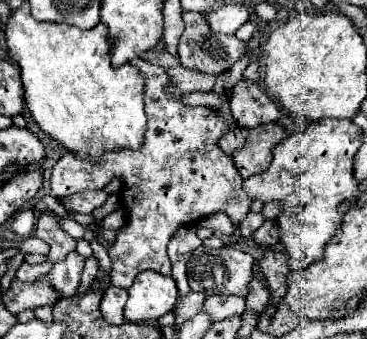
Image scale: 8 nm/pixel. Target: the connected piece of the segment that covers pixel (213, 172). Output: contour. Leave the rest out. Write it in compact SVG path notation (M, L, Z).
M130 59L138 71L142 71L146 83L144 83L144 113L148 117L146 123L146 135L144 135L144 145L138 151L112 151L110 155L102 155L102 163L90 163L86 159L78 159L74 153L66 153L64 157L58 159L58 163L52 169L50 177L50 195L60 199L74 195L78 191L88 191L88 189L104 189L106 183L110 183L114 177L120 177L124 181L124 205L128 213L128 223L120 231L118 239L114 245L108 249L110 259L112 259L112 273L110 273L110 283L122 289L128 289L134 281L134 277L140 271L156 271L162 275L170 275L170 259L166 253L168 241L174 235L174 231L180 225L188 223L198 223L208 215L214 213L226 213L234 225L240 225L242 219L248 215L248 207L252 199L246 195L242 189L242 177L238 175L238 169L234 167L234 161L230 155L226 155L218 147L218 139L226 133L228 123L220 117L218 111L210 107L186 107L180 99L168 97L166 93L166 71L164 67L154 67L146 63L144 59Z

